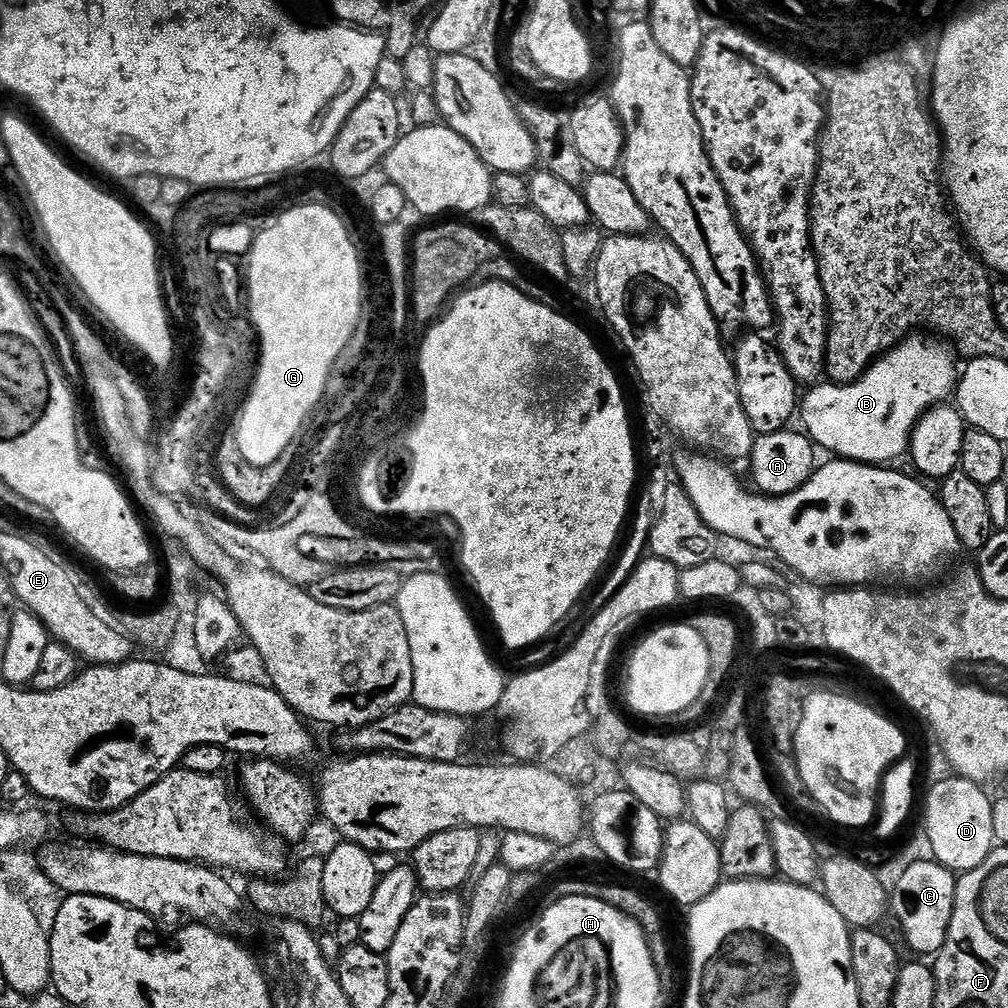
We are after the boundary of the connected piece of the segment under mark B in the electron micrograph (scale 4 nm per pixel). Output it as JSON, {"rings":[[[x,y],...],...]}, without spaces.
{"rings":[[[909,334],[892,348],[885,352],[879,360],[875,360],[866,371],[854,382],[837,384],[835,382],[816,382],[803,393],[798,404],[798,420],[801,420],[803,431],[817,449],[832,452],[833,457],[841,460],[855,460],[857,464],[873,466],[888,466],[900,455],[909,451],[912,442],[912,432],[916,423],[928,413],[931,408],[943,405],[944,400],[953,395],[958,383],[957,353],[951,343],[940,338],[927,340],[924,334]]]}

